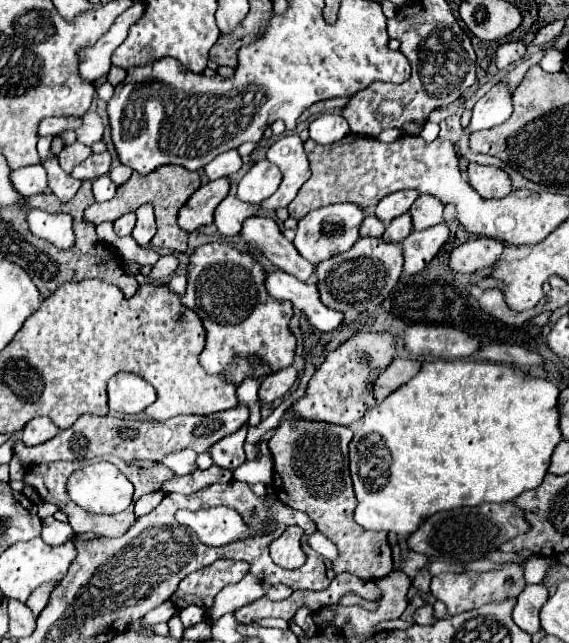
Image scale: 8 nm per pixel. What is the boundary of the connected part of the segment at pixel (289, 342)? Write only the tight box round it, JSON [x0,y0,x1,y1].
[181,242,297,384]

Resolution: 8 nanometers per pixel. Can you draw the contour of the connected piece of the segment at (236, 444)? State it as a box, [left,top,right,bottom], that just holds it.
[209,426,247,470]

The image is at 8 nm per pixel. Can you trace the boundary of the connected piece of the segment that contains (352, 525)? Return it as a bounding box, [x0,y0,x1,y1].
[267,420,393,580]

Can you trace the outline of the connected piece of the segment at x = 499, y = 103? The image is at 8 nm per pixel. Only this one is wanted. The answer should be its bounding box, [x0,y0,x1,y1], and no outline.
[465,86,511,132]

